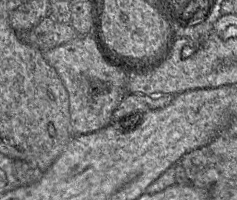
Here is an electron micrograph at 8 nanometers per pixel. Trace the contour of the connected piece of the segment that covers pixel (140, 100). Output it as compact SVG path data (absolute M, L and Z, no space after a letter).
M127 93L112 114L112 122L118 122L125 117L139 119L138 114L149 110L161 109L172 102L175 95L144 95Z

